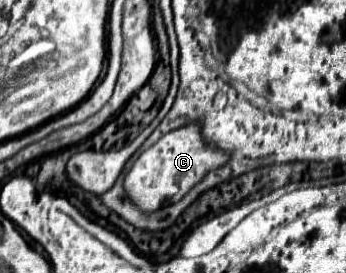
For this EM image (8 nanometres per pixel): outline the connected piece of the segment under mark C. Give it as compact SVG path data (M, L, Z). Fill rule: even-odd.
M190 123L182 129L166 133L158 143L146 149L126 175L124 189L132 201L138 201L140 209L156 211L164 203L180 201L204 177L204 173L222 167L226 159L228 159L226 153L206 147L200 137L198 125Z

